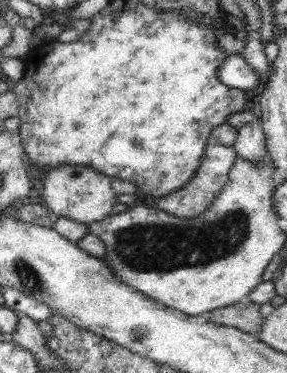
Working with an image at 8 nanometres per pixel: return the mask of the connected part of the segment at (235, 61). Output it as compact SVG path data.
M240 53L226 57L225 63L219 67L217 75L227 86L239 90L253 89L263 83L259 74L245 61Z

